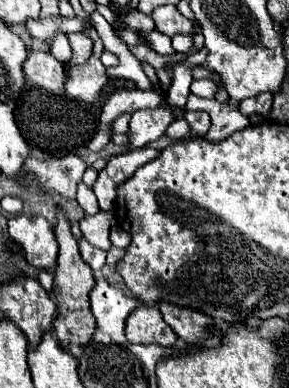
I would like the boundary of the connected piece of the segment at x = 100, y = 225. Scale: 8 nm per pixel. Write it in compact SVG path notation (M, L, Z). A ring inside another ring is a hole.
M97 212L95 216L85 216L81 220L81 232L97 248L109 250L111 248L109 230L113 228L113 224L115 224L113 212Z

